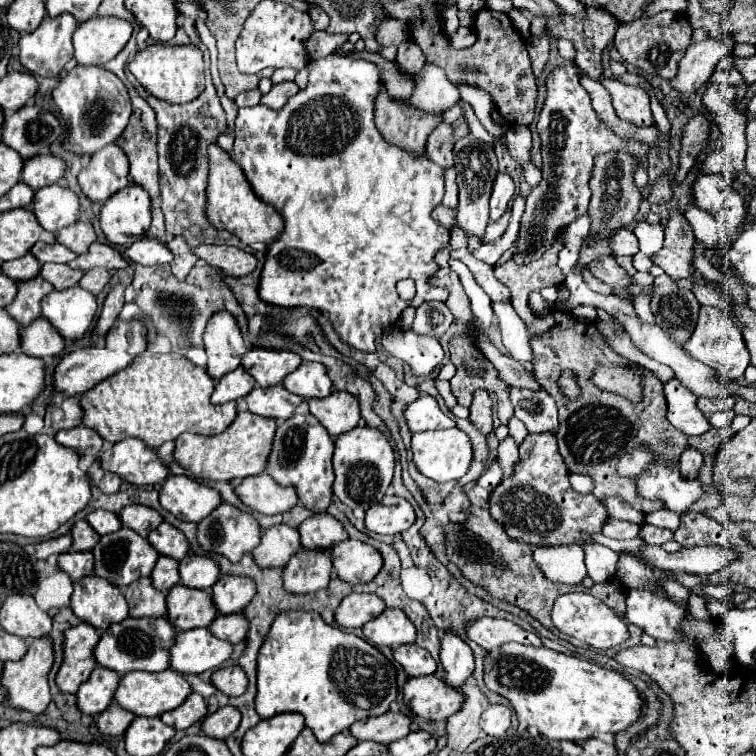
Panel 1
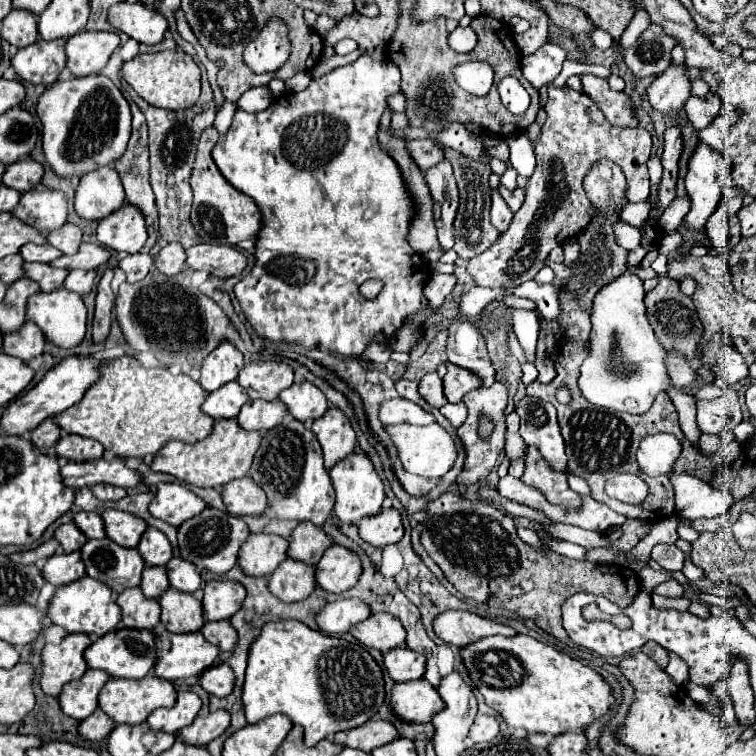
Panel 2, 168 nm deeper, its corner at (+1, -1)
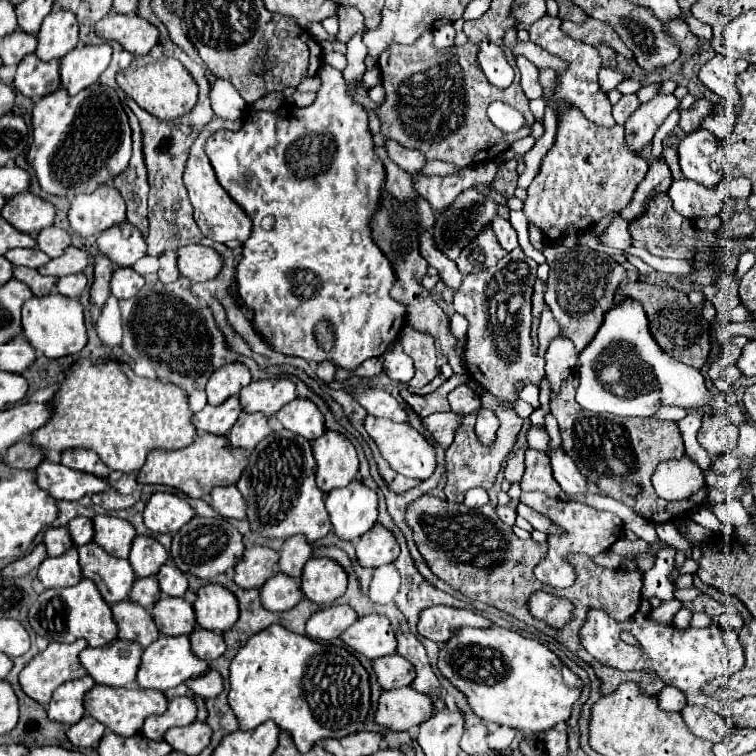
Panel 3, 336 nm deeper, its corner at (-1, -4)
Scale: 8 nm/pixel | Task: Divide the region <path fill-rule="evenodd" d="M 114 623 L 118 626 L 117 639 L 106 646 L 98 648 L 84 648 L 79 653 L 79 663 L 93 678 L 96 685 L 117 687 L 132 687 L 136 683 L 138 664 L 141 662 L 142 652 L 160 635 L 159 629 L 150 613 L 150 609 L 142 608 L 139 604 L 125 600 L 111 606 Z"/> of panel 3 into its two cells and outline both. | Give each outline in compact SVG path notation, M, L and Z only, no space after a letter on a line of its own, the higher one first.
M128 599L115 603L111 610L114 623L118 626L118 640L139 643L145 649L160 635L150 609L142 608Z
M116 639L106 646L84 648L79 653L79 663L96 685L132 687L143 650L139 643Z

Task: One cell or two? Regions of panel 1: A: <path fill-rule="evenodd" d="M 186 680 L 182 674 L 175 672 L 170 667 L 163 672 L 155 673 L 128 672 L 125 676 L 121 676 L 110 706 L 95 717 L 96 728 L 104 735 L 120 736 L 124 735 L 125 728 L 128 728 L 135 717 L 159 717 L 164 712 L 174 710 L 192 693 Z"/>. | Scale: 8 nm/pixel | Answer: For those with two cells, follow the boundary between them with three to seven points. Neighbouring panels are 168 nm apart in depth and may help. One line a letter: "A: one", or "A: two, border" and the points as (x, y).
A: two, border (113, 701), (124, 708), (135, 716)

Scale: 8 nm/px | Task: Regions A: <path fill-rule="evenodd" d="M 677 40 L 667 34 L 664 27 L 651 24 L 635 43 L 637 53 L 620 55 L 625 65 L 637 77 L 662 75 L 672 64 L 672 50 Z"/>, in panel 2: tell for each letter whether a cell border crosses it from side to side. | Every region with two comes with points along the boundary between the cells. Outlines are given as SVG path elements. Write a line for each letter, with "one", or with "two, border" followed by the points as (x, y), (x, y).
A: one

